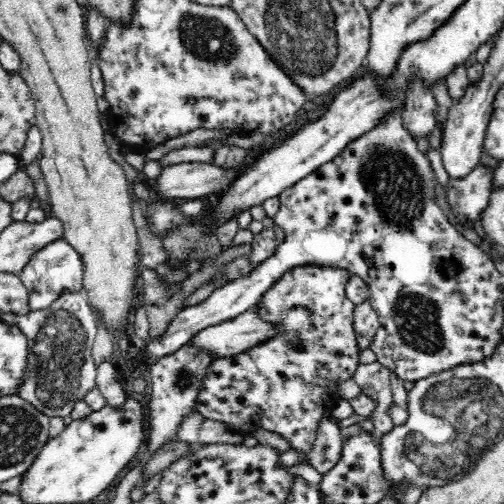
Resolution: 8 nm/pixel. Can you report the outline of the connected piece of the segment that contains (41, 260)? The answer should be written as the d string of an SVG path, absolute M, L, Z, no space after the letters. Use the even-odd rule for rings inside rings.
M60 237L36 252L18 275L28 291L29 312L38 312L46 310L62 294L74 294L83 288L84 261L80 253Z

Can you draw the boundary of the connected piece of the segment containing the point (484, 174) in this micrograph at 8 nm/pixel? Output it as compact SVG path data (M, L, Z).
M478 165L466 178L450 180L446 200L456 216L459 212L469 218L460 221L472 228L468 220L480 220L480 211L486 208L494 189L494 167Z

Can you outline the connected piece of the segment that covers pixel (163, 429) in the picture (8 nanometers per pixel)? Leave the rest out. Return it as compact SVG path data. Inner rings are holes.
M184 345L180 350L173 352L164 358L160 358L150 367L150 380L152 381L152 398L149 405L151 419L150 441L146 442L149 450L144 458L148 458L154 450L166 446L170 440L178 440L178 428L180 428L180 419L187 415L188 411L195 410L196 393L201 387L207 366L216 358L211 358L203 352L199 352L195 346Z

